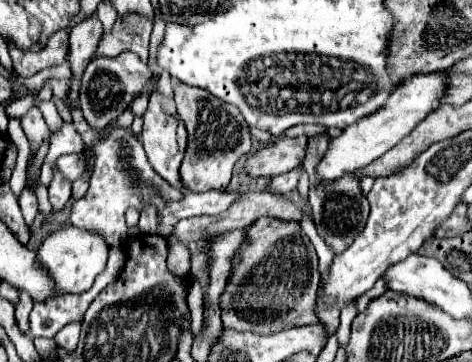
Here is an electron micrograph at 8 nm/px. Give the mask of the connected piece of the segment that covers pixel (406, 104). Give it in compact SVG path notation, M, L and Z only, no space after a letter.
M446 71L414 77L412 81L406 81L406 85L400 85L378 111L342 129L338 137L330 139L330 145L322 155L322 161L316 165L316 185L336 181L346 173L354 173L364 165L372 163L388 149L392 149L402 137L406 137L412 131L412 127L416 127L430 111L434 111L440 105L440 97L444 97L444 85Z

